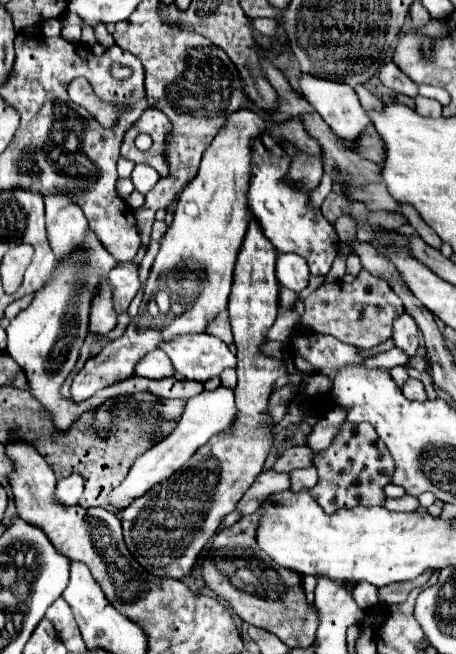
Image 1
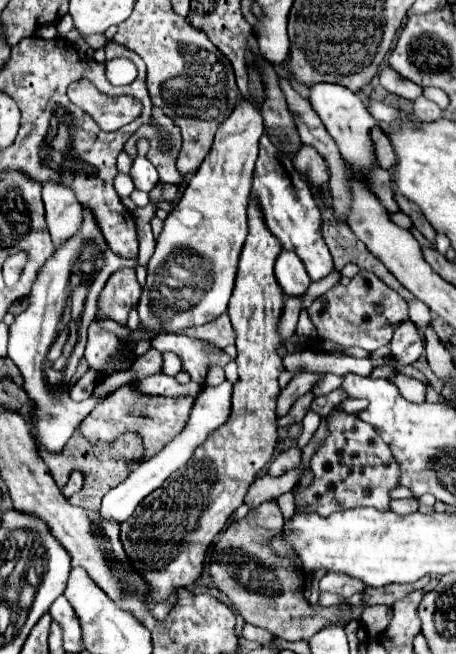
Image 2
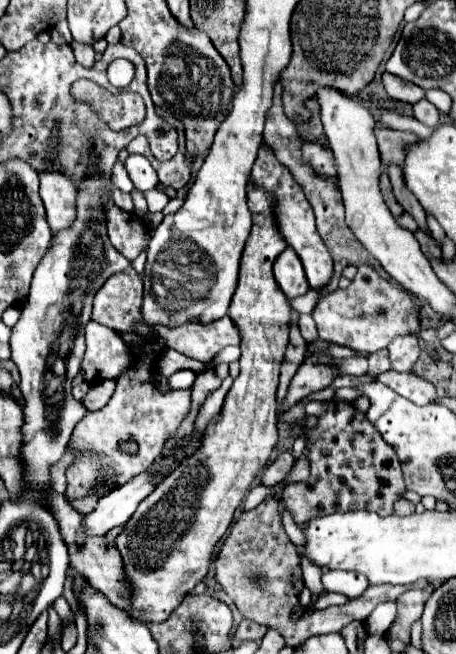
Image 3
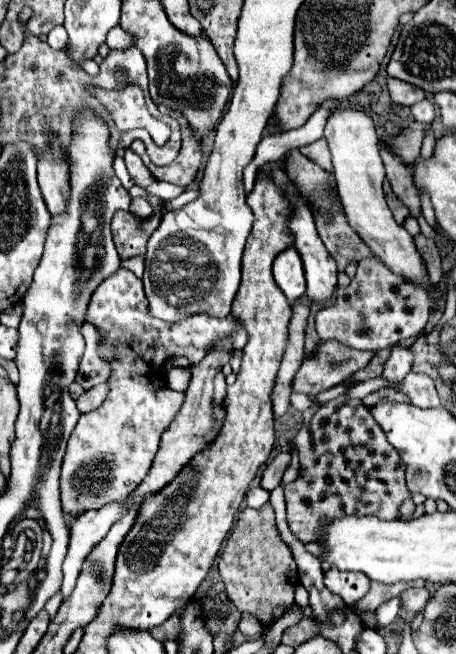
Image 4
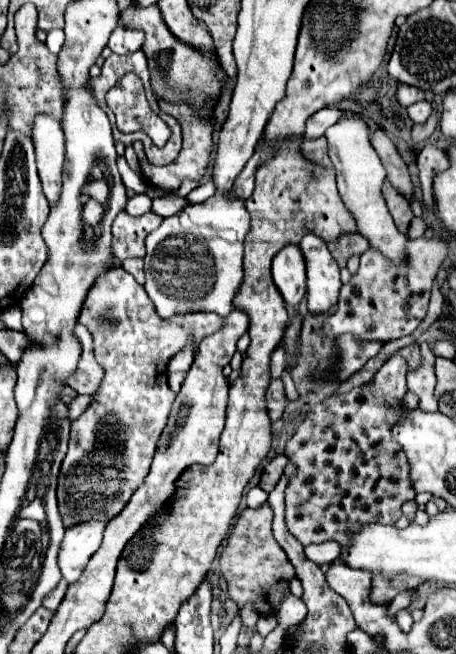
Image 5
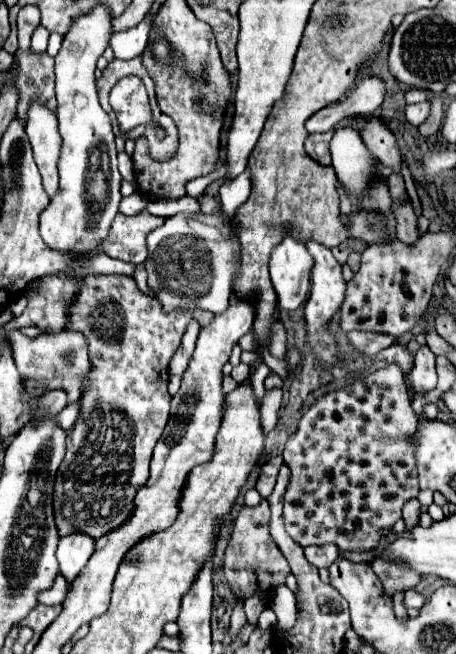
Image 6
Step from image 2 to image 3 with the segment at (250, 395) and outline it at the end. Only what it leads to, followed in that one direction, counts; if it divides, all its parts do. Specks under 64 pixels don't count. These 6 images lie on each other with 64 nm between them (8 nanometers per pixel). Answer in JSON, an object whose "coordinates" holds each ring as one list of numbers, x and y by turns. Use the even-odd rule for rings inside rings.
{"coordinates":[[250,188,248,208,254,224,246,240,240,280,230,304,230,318,242,334,240,374,226,396,224,412,220,412,220,420,216,420,212,428,206,428,206,436,198,450,142,500,140,514,134,514,124,532,116,538,126,586,130,590,130,610,126,612,142,624,164,622,184,596,208,574,218,540,230,528,234,512,244,500,258,470,270,460,278,440,276,388,284,350,288,346,292,308,272,274,276,256,288,246,286,240,280,238,274,204,276,198,264,188]]}

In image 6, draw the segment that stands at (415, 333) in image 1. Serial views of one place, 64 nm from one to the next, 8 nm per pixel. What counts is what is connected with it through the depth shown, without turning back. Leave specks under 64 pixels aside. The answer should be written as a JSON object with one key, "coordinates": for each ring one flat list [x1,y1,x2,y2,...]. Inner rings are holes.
{"coordinates":[[388,364,384,366,384,370,376,370,374,374,366,376,364,380,356,380,354,384,350,384,344,390,334,390,328,392,322,400,318,400,302,418,298,424,298,430,288,438,286,448,284,448,284,462,290,466,292,476,284,494,284,524,286,524,286,532,304,548,306,546,322,546,322,544,336,544,340,550,358,550,358,552,366,552,368,548,372,548,372,544,376,544,376,536,380,536,380,532,388,532,400,518,402,518,402,506,404,502,412,500,418,496,420,486,418,486,418,472,416,472,416,460,414,460,414,452,412,452,412,444,408,444,408,436,412,436,412,432,416,432,416,424,418,424,418,416,414,414,410,400,408,400,408,392,404,386,404,372,400,370,398,364]]}

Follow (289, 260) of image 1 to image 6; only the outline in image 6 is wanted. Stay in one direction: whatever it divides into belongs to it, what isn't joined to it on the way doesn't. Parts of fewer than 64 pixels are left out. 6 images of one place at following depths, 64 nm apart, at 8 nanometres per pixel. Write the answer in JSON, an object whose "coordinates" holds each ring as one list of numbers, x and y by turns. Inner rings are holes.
{"coordinates":[[286,236,270,256,270,276,276,290,276,310,288,312,304,304,310,290,310,270,312,254,306,242]]}

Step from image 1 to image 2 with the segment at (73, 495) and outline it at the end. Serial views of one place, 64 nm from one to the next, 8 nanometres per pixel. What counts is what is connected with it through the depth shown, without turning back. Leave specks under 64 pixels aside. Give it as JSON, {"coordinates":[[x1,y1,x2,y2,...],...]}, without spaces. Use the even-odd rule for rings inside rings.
{"coordinates":[[72,470,72,474,70,474,70,480,68,480,68,484,66,484,66,488,64,488,64,496,66,498,70,498,72,494,76,494,78,490,82,490,82,486,84,486,84,474,80,472,80,470]]}

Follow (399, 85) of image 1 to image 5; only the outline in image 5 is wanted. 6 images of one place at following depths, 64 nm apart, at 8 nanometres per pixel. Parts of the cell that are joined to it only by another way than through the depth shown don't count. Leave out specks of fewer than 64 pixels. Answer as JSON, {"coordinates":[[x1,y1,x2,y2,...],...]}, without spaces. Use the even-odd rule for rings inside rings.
{"coordinates":[[400,84,398,86,398,102,402,106,410,106,418,100,424,100,424,92,420,88,414,88,414,86,406,86,406,84]]}

